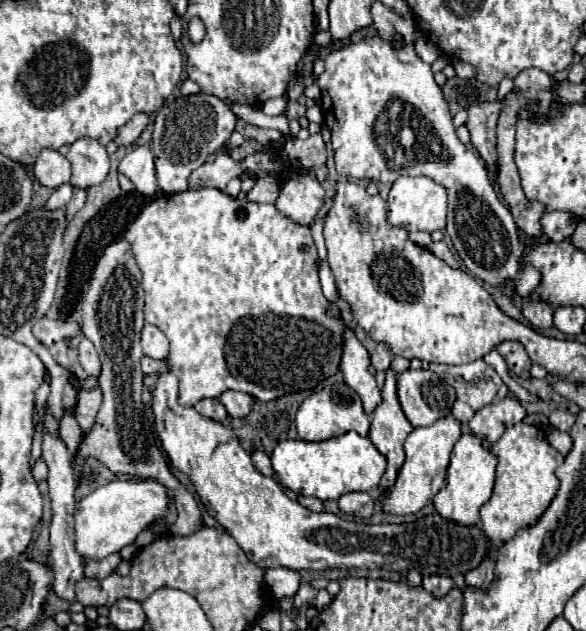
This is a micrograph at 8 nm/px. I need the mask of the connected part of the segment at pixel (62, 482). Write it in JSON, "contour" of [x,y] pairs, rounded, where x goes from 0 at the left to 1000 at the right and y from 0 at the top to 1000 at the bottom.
{"contour":[[[78,651],[75,658],[75,702],[72,702],[72,727],[82,734],[82,769],[85,769],[85,791],[89,791],[89,829],[85,829],[85,873],[82,889],[92,908],[92,937],[99,946],[113,952],[130,952],[126,927],[133,918],[143,914],[143,892],[137,876],[126,864],[126,753],[119,737],[119,718],[109,699],[99,689],[99,667]]]}

